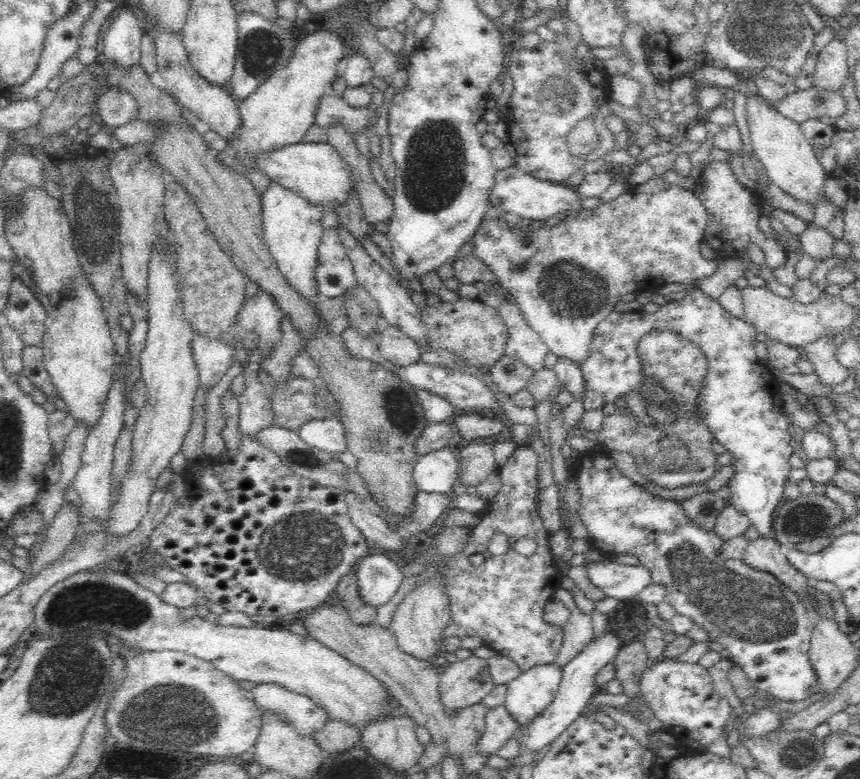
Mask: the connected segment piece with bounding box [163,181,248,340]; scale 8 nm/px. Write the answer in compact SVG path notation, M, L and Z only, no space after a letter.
M173 181L166 183L165 190L163 208L169 231L174 234L175 239L174 249L182 280L180 294L184 315L197 336L222 340L221 336L224 333L233 332L235 316L245 301L244 290L248 280L232 263L207 228L194 196Z

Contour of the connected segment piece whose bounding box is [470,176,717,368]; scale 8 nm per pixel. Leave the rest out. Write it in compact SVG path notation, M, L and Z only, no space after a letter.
M653 176L646 183L641 185L634 185L632 191L626 191L624 194L620 194L618 198L610 200L610 202L603 202L594 208L593 210L581 210L578 214L567 216L567 218L548 228L546 226L541 227L539 230L532 230L529 233L530 242L524 241L525 234L520 230L513 232L511 230L511 224L508 224L504 218L500 220L491 220L488 216L484 217L476 234L470 239L470 245L472 245L472 253L474 257L477 257L486 265L490 271L494 274L494 277L498 279L500 287L509 292L509 295L515 299L517 307L522 311L526 322L530 325L542 340L542 343L547 347L547 350L559 358L566 358L578 363L578 367L581 368L581 364L592 354L592 340L594 340L594 334L596 334L596 328L598 323L604 320L612 311L616 311L622 308L621 298L624 294L630 294L635 292L637 294L644 294L644 286L646 286L647 279L653 279L658 277L659 272L666 274L666 285L672 283L684 284L688 286L688 290L698 290L697 281L710 277L717 269L717 261L705 260L701 256L700 245L704 239L706 228L709 224L709 213L706 208L701 204L698 197L694 195L693 190L686 190L676 185L670 185L664 181L663 177Z

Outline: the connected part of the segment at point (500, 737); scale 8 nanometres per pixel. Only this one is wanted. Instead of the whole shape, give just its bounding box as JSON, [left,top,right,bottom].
[476,705,520,755]

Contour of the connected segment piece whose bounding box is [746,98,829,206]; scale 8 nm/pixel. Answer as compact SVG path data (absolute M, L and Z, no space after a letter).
M750 98L746 104L746 113L753 152L764 164L769 180L792 198L813 206L817 204L824 195L824 182L829 176L800 125L782 116L772 103L762 98Z

